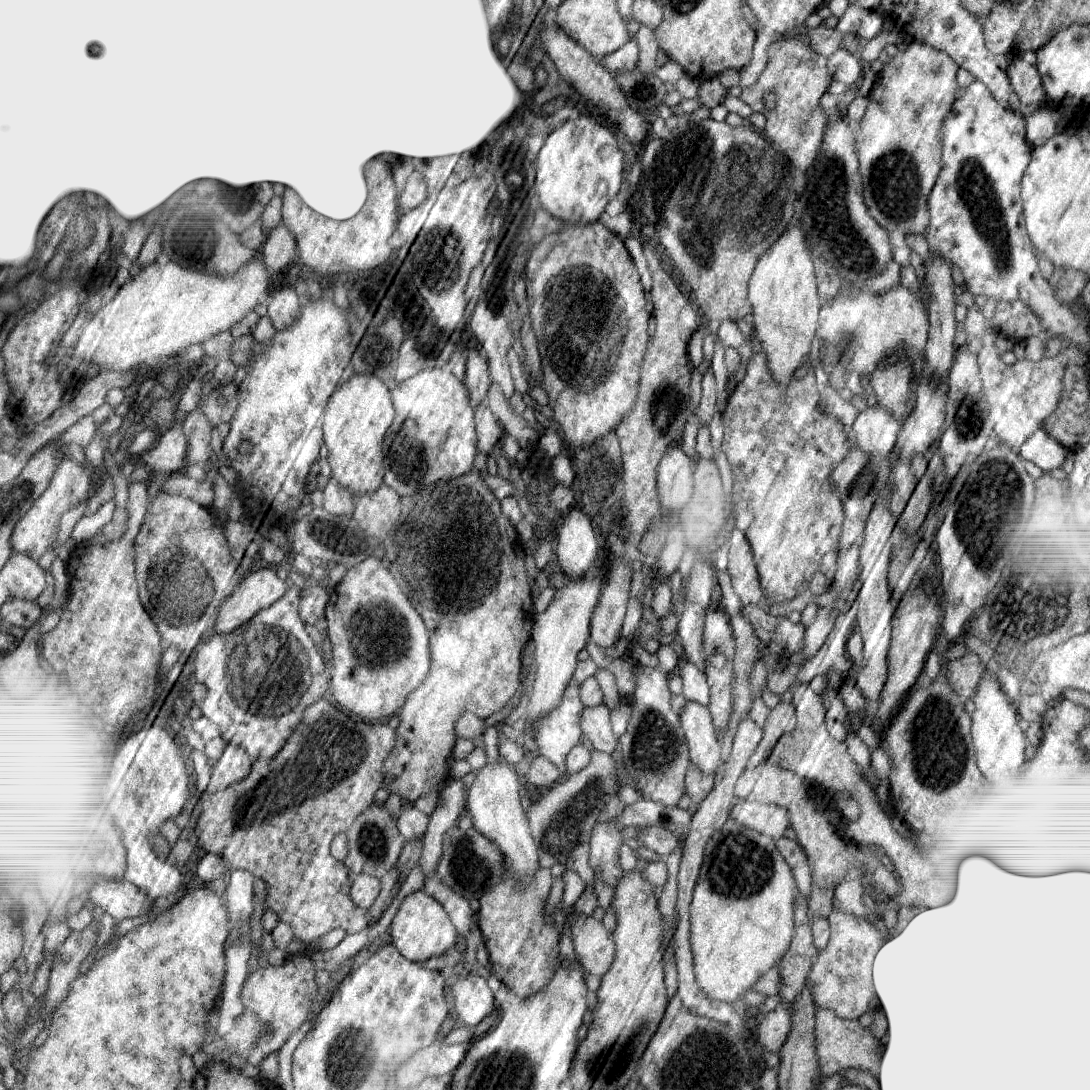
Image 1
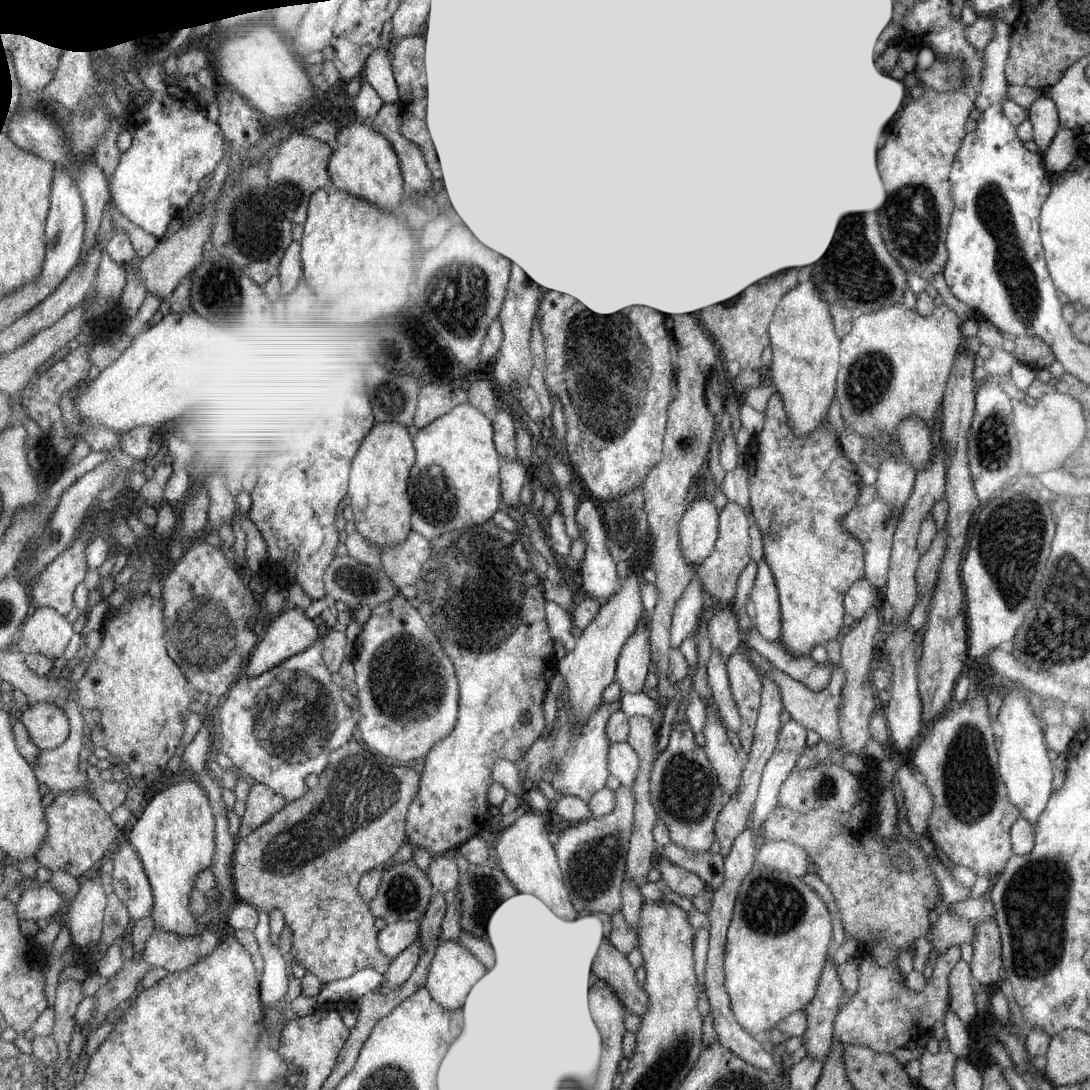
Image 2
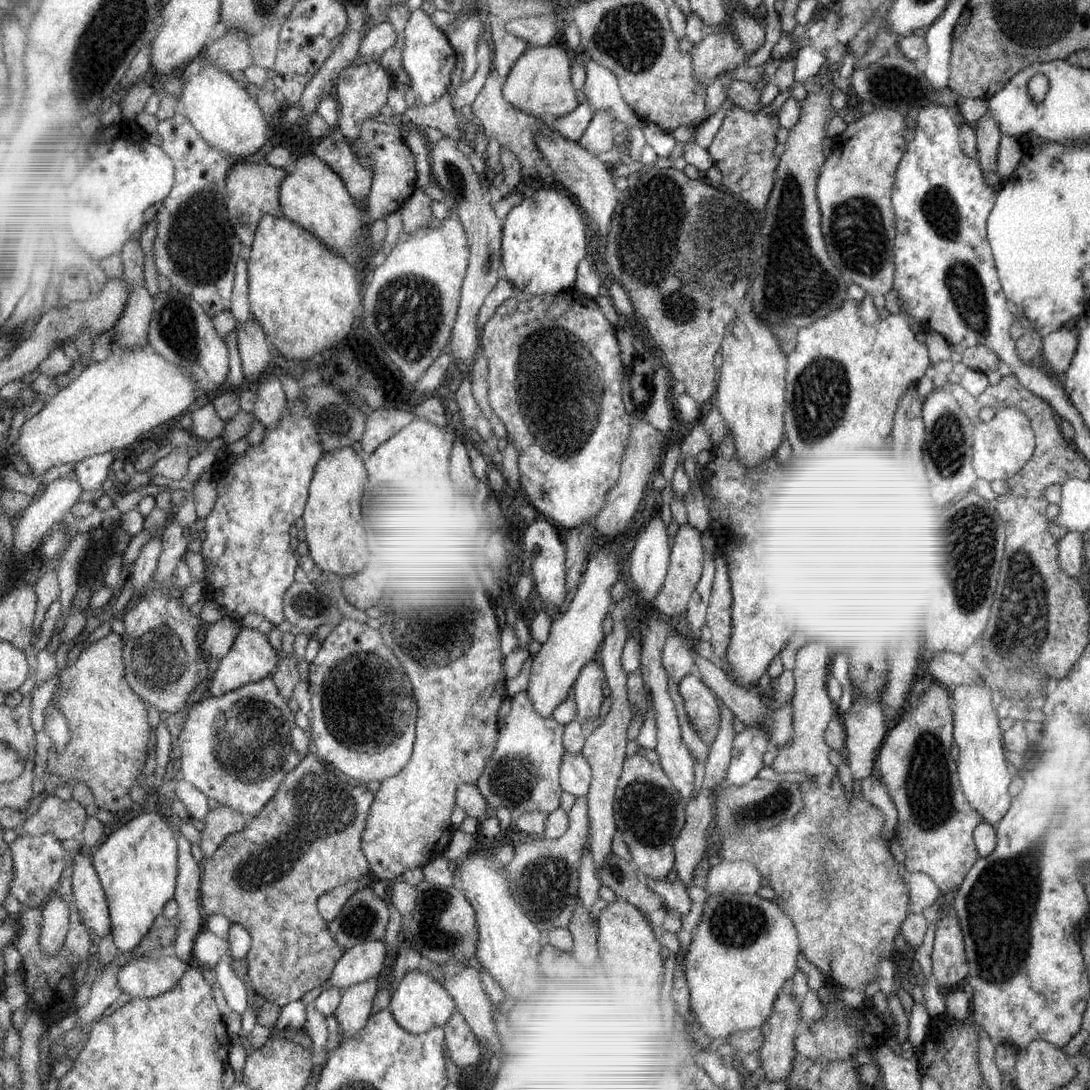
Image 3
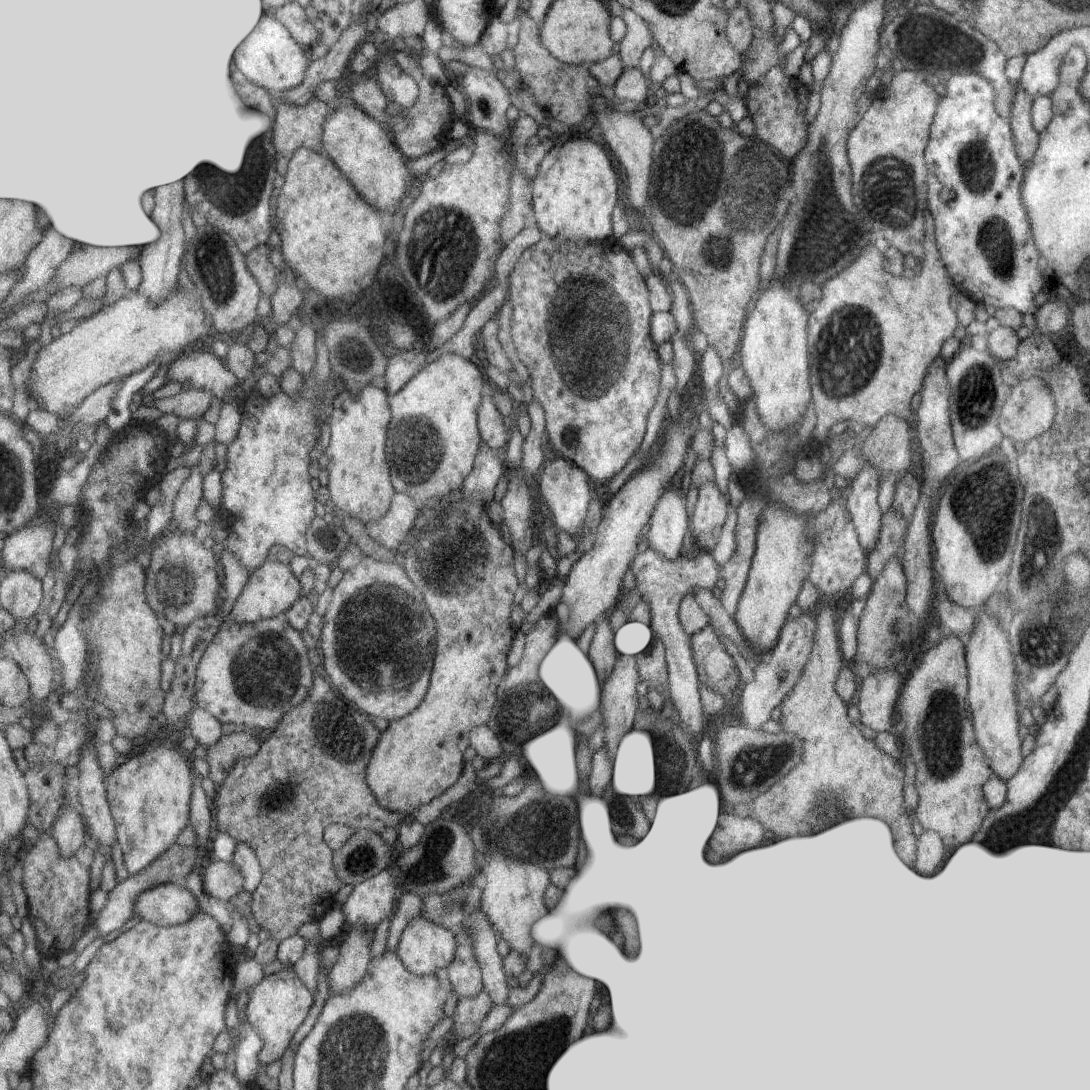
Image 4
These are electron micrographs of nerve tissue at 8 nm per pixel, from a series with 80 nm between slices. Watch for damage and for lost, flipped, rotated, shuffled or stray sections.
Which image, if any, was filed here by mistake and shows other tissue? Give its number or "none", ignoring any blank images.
none

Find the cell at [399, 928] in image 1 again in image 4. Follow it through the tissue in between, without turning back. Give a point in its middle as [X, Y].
[426, 948]

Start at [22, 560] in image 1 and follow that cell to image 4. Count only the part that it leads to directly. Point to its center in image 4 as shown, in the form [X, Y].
[21, 593]

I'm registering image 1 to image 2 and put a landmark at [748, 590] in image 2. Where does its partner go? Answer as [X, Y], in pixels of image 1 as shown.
[723, 552]

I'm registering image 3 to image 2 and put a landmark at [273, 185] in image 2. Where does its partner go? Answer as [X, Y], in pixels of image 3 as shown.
[219, 210]

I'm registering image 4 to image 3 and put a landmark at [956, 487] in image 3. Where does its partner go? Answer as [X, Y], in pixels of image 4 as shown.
[980, 445]

